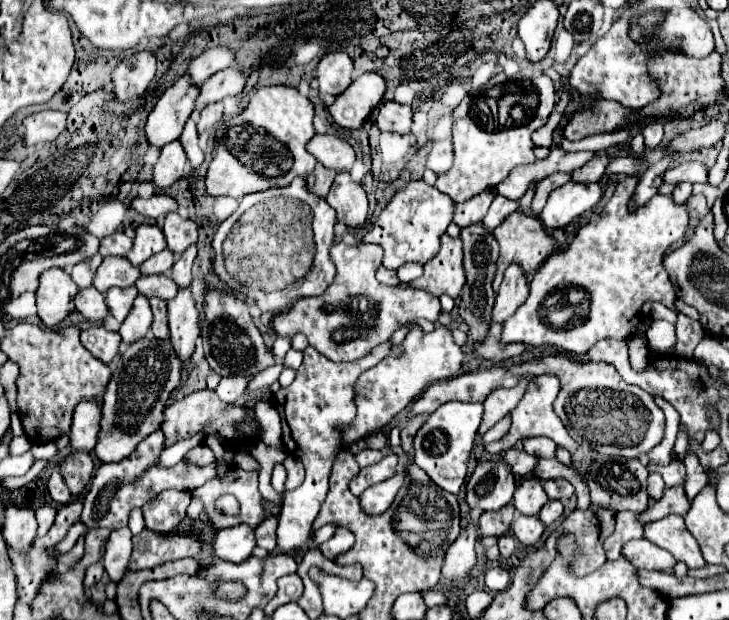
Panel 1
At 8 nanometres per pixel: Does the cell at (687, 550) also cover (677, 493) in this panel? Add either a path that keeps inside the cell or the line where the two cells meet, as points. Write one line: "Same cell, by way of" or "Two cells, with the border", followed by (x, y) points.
Two cells, with the border (645, 523), (647, 523), (647, 521), (665, 518), (670, 514), (677, 514), (685, 517)

